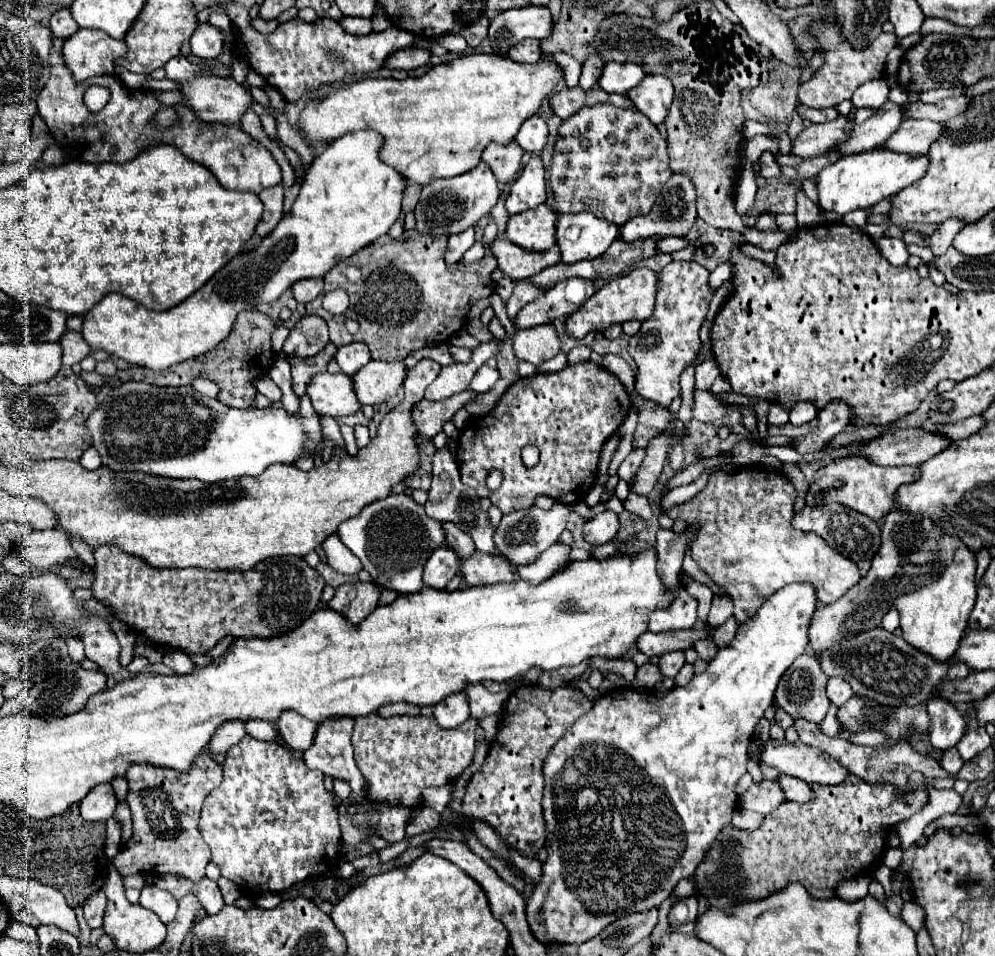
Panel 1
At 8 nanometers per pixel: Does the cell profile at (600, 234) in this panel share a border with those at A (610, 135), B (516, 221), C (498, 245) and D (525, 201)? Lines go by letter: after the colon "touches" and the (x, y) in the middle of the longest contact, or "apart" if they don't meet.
A: touches (593, 215)
B: touches (554, 229)
C: touches (559, 251)
D: apart

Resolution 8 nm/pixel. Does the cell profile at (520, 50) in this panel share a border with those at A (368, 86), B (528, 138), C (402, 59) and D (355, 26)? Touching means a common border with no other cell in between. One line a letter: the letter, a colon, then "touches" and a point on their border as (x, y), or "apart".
A: touches (523, 61)
B: apart
C: apart
D: apart

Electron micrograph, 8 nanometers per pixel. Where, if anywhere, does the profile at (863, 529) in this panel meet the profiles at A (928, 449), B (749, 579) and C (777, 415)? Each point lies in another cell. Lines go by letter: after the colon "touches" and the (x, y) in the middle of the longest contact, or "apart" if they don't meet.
A: apart
B: touches (822, 538)
C: apart

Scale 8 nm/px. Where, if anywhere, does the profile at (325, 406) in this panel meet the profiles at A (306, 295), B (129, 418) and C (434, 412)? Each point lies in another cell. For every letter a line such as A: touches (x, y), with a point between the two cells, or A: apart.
A: apart
B: touches (311, 404)
C: apart

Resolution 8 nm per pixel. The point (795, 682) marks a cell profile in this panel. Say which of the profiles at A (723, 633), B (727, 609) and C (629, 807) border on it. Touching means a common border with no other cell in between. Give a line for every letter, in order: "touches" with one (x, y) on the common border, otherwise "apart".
A: apart
B: apart
C: touches (783, 674)

